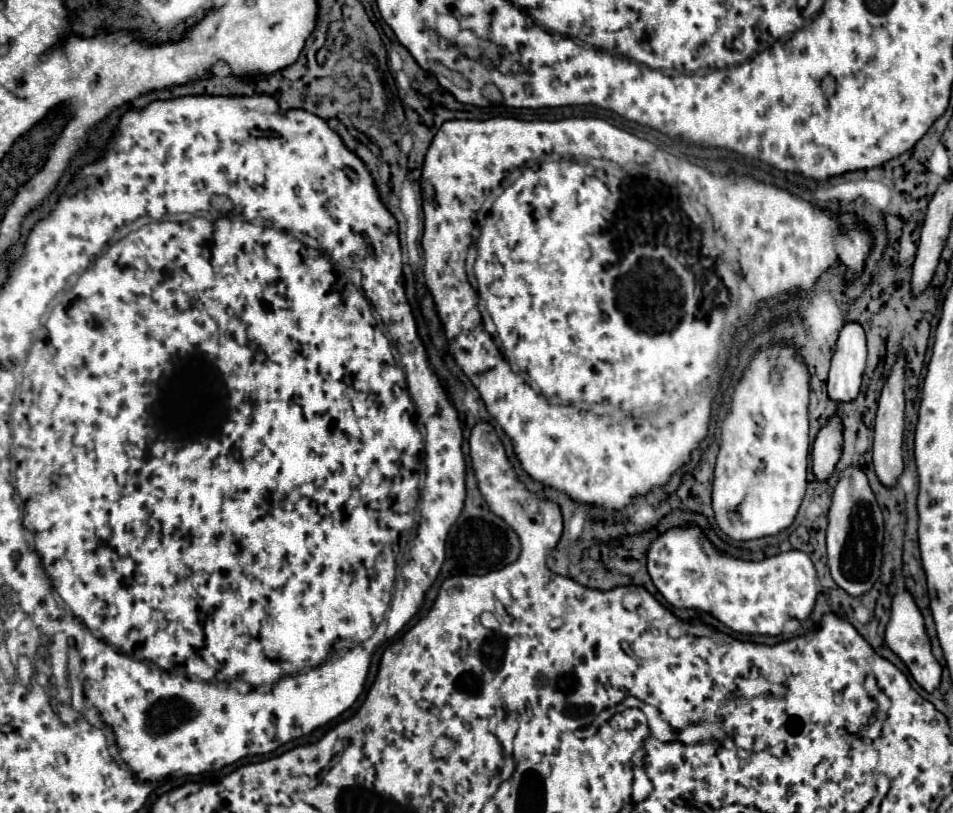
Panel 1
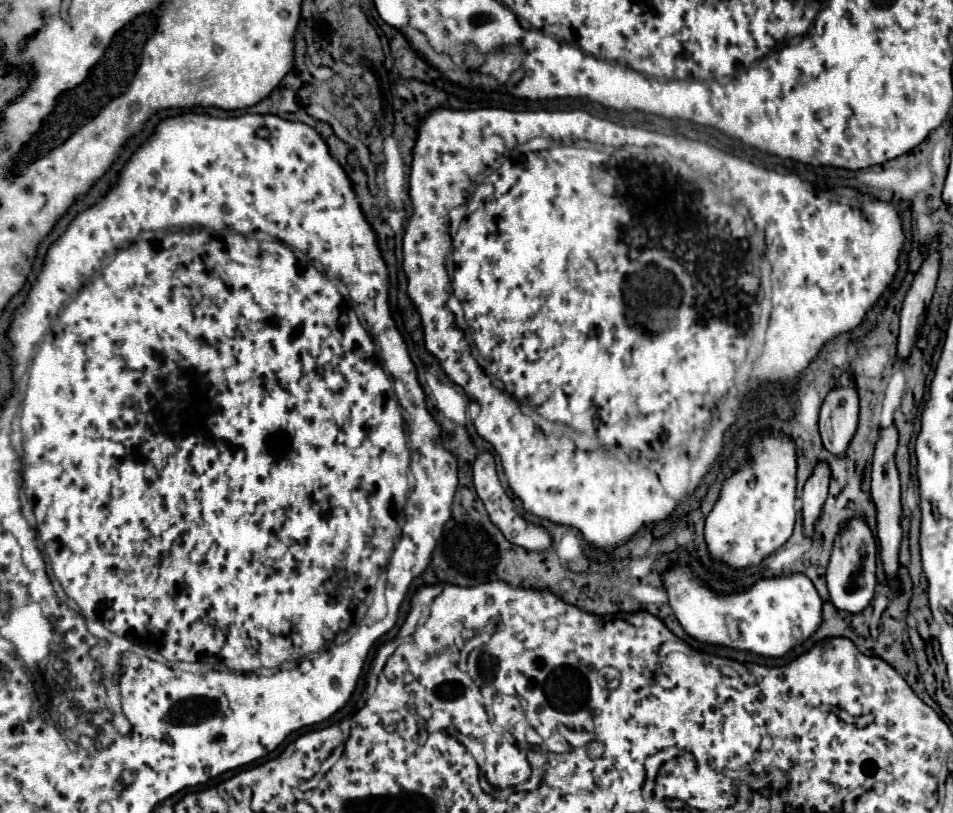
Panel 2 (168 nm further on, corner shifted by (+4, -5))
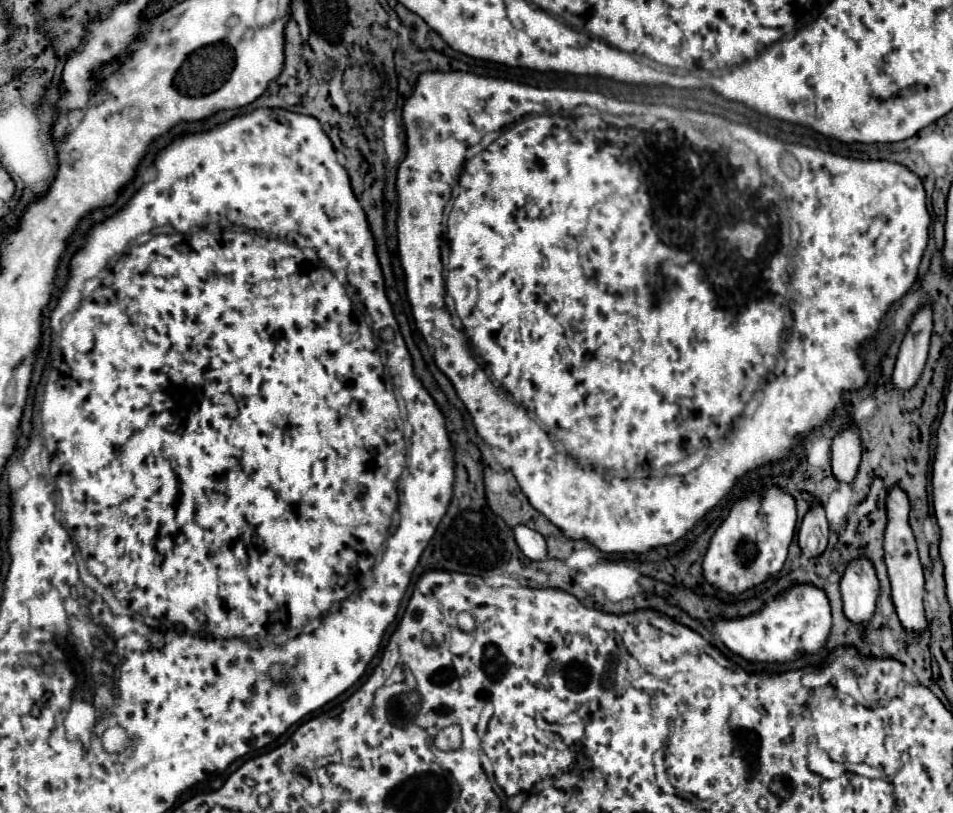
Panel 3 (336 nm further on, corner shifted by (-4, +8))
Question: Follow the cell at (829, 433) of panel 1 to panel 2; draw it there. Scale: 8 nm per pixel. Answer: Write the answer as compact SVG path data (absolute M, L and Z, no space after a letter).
M817 461L811 477L807 479L805 487L803 487L803 525L805 525L805 533L811 535L813 533L813 523L817 521L821 507L827 499L827 489L829 489L829 479L831 479L831 469L825 461Z

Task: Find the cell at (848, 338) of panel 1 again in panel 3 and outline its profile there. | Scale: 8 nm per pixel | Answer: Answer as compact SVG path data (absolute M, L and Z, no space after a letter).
M855 424L847 426L833 438L833 476L851 486L861 462L861 442Z

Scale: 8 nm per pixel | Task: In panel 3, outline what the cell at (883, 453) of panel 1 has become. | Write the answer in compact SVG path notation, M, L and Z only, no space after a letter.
M891 488L887 496L887 512L889 522L885 530L885 562L889 568L889 580L891 580L891 592L893 592L893 604L897 610L897 616L907 632L923 634L927 628L927 620L923 614L923 568L917 556L915 538L909 526L909 500L907 494L901 488Z

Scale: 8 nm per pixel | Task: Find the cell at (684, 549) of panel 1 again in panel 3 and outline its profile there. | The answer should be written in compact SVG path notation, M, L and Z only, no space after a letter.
M801 584L767 602L759 614L737 620L717 620L715 634L737 656L757 664L787 664L803 654L817 654L825 648L831 632L831 608L821 588Z

